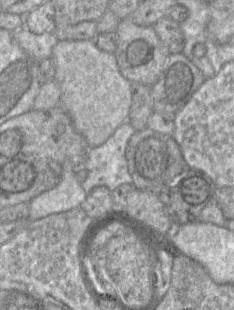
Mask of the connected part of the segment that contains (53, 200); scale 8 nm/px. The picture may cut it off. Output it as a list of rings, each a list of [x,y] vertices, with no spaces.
[[[76,173],[65,174],[54,188],[45,191],[29,203],[29,219],[37,221],[51,214],[57,214],[80,207],[87,193],[77,181]]]

